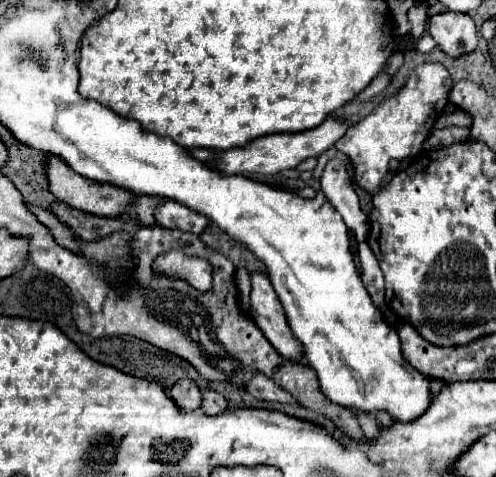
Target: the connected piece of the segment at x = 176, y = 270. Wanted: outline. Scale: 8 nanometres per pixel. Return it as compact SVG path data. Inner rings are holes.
M169 251L155 259L153 269L159 269L161 273L171 277L183 277L199 291L211 289L211 265L201 257L189 257L179 251Z

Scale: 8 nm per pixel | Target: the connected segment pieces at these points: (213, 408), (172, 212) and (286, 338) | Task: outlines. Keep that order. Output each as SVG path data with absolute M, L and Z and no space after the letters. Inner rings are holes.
M207 389L203 391L203 403L201 403L201 409L207 413L207 415L217 415L217 413L223 413L227 409L227 399L213 391L213 389Z
M165 201L157 207L157 217L155 223L167 229L181 229L181 231L189 231L189 233L203 233L203 229L207 227L207 217L193 213L191 209L183 207L177 201Z
M251 273L251 317L283 359L299 361L303 357L301 343L293 337L283 305L265 273Z

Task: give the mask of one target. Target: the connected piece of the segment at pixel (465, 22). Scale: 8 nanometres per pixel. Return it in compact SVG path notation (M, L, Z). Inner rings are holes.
M445 11L433 15L427 21L427 31L435 39L437 47L451 57L461 57L477 47L475 21L467 13Z

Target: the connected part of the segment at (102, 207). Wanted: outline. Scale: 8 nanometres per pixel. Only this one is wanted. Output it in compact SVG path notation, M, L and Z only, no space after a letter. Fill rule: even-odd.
M53 155L49 159L47 173L49 173L49 189L59 201L63 201L63 203L67 203L67 205L71 205L71 207L75 207L79 211L93 213L97 217L111 217L111 219L121 217L125 207L133 205L133 201L135 201L135 195L129 193L127 189L113 187L109 183L99 183L99 181L91 181L87 177L81 177L79 173L69 169L69 165L65 165L65 161L61 161L61 157L57 157L57 155Z

